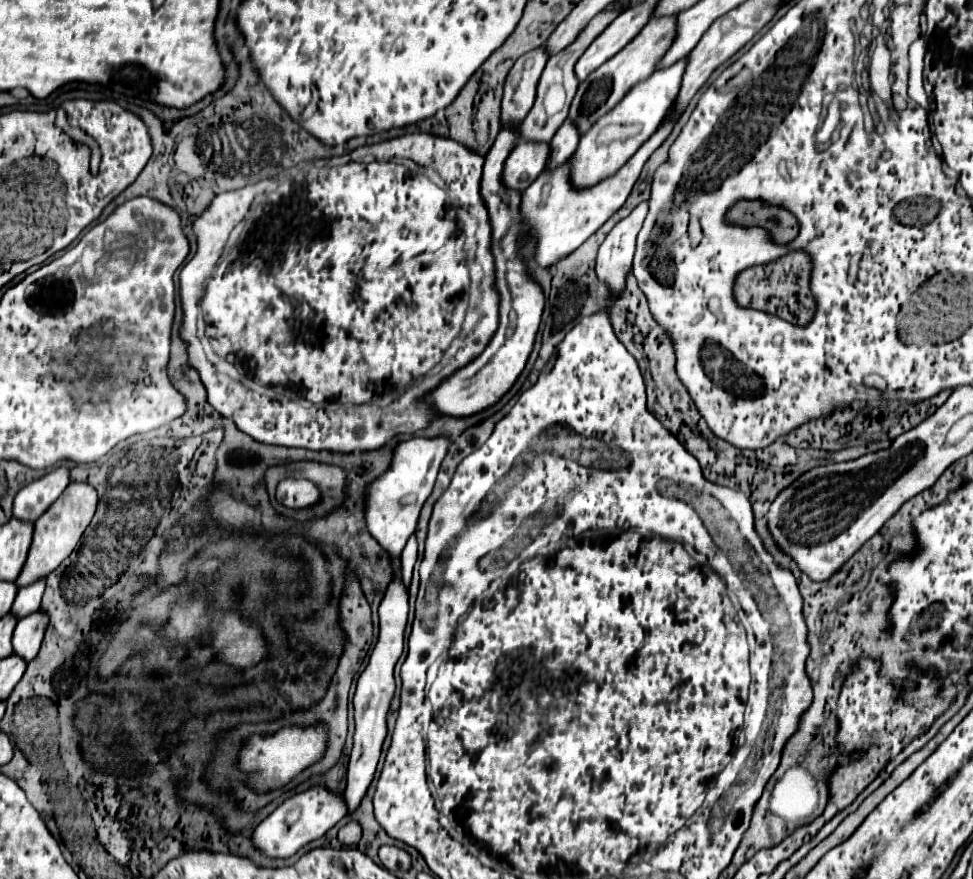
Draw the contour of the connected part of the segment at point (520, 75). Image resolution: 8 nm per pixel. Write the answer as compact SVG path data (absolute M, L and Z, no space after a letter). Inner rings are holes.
M538 47L524 57L520 57L508 73L502 97L502 111L500 111L500 125L502 127L518 127L528 111L532 109L536 83L540 73L548 61L544 47Z

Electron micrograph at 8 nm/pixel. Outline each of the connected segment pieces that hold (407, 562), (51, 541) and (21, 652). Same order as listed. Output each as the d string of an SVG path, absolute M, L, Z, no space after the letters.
M412 533L412 537L408 539L404 553L402 553L402 577L404 577L404 585L410 585L412 579L412 567L416 563L418 557L418 541L416 541L416 533Z
M70 483L64 489L64 493L52 503L52 509L48 509L48 513L44 513L44 517L40 517L40 521L34 523L34 539L30 545L30 553L28 553L22 573L16 579L18 589L32 585L40 579L46 579L46 575L50 575L74 551L84 529L94 517L96 503L98 503L96 489L88 483Z
M38 609L36 613L18 621L12 637L12 647L14 653L22 657L26 663L30 663L38 655L46 623L48 623L48 615L44 613L44 609Z

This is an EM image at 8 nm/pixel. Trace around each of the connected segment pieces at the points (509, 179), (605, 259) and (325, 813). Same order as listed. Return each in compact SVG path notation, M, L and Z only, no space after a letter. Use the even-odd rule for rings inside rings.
M518 143L504 163L502 185L522 193L544 171L546 155L546 143Z
M642 201L626 219L614 225L598 249L596 275L608 285L610 293L622 293L626 289L626 277L632 271L632 259L636 253L636 235L642 229L646 213L648 201Z
M310 787L308 791L286 799L274 813L270 813L254 829L250 841L252 841L252 847L262 855L266 855L268 859L290 859L306 843L324 837L344 815L346 815L346 809L344 809L342 795L336 795L326 787ZM294 809L298 809L298 819L294 823L288 823L288 815Z

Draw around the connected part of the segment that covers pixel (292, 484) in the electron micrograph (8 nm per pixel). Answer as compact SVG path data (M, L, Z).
M284 479L276 489L276 499L286 507L308 507L320 499L318 487L308 479Z

